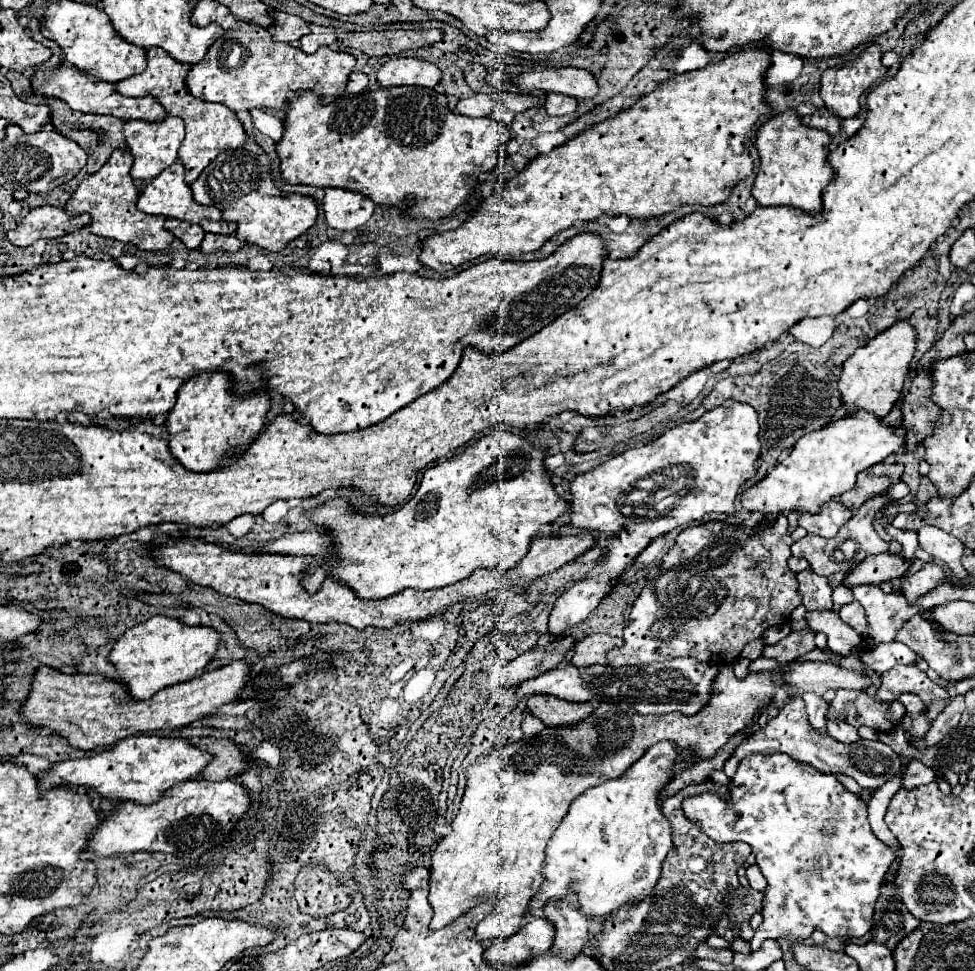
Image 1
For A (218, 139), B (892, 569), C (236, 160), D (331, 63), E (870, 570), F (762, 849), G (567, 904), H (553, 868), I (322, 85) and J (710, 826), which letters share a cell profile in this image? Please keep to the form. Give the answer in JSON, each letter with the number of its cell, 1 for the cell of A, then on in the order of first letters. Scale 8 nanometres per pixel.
{"A":1,"B":2,"C":3,"D":4,"E":2,"F":5,"G":6,"H":7,"I":4,"J":5}

